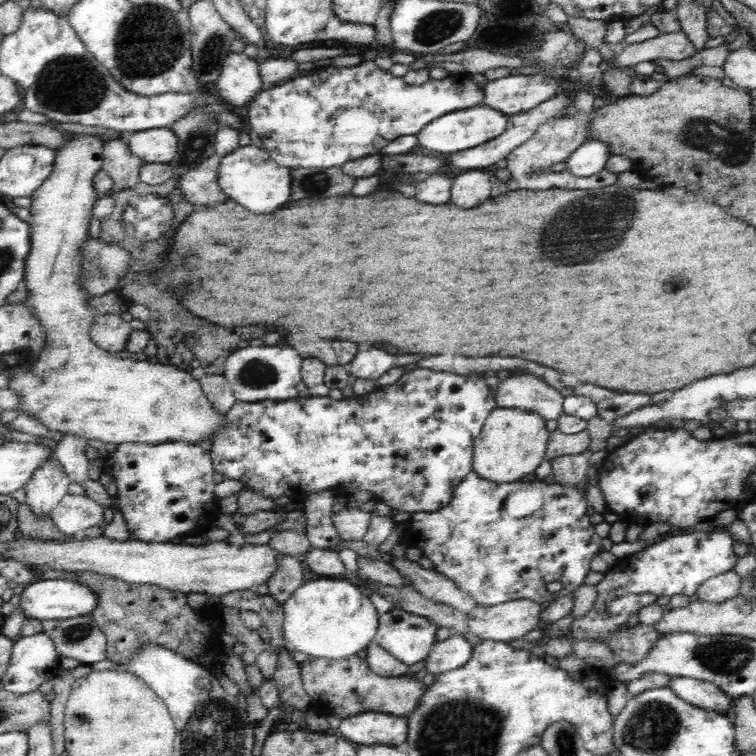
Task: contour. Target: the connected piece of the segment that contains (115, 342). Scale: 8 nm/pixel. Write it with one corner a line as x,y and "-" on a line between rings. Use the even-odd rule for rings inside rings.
100,314
93,318
90,325
89,340
97,348
110,353
125,350
126,341
129,339
133,328
130,322
122,319
119,314

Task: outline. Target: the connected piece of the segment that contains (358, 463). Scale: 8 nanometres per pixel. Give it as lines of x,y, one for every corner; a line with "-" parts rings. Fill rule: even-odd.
424,362
406,368
402,376
390,386
377,387
364,395
354,394
346,399
335,400
329,396
299,396
298,398
290,398
290,400
236,401
226,413
226,425
220,430
220,434
216,434
212,438
210,454
214,463
213,467
224,478
238,480
238,482
242,482
243,488
260,493
265,497
276,499
279,496
288,496
292,503
298,506
310,493
323,490
336,491
336,494
344,496
352,495
357,490
368,490
374,494
374,498
385,502
391,509
410,513
432,511
446,506
450,502
456,486
465,480
469,472
473,471
474,441
479,437
490,411
496,407
490,386
482,374
461,375
452,373
452,371
438,371
430,368

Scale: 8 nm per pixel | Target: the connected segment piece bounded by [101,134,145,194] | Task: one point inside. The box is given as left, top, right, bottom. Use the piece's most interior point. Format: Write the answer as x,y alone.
119,163

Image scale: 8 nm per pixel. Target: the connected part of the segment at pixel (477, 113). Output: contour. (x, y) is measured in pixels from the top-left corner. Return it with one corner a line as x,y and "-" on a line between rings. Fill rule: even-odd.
483,104
465,110
456,110
427,124
417,134
418,147
424,146
424,148
428,148
428,151
444,152
444,154
474,148
488,142
490,138
501,135
507,128
506,120
508,120
508,116

